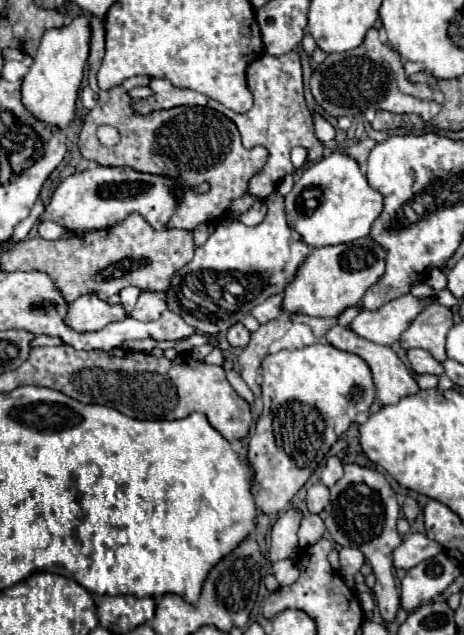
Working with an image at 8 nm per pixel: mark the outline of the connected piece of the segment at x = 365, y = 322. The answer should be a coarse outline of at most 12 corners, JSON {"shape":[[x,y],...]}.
{"shape":[[413,294],[353,320],[359,336],[395,344],[433,304]]}

